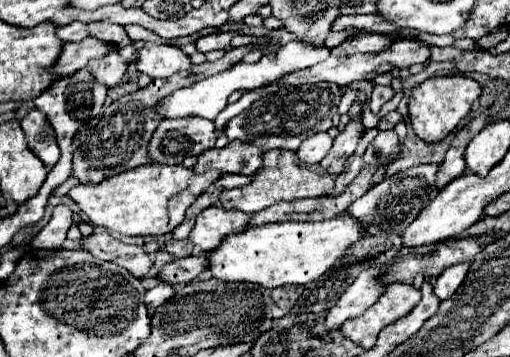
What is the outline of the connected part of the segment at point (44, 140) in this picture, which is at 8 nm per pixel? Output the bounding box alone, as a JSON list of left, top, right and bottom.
[21,110,59,168]

